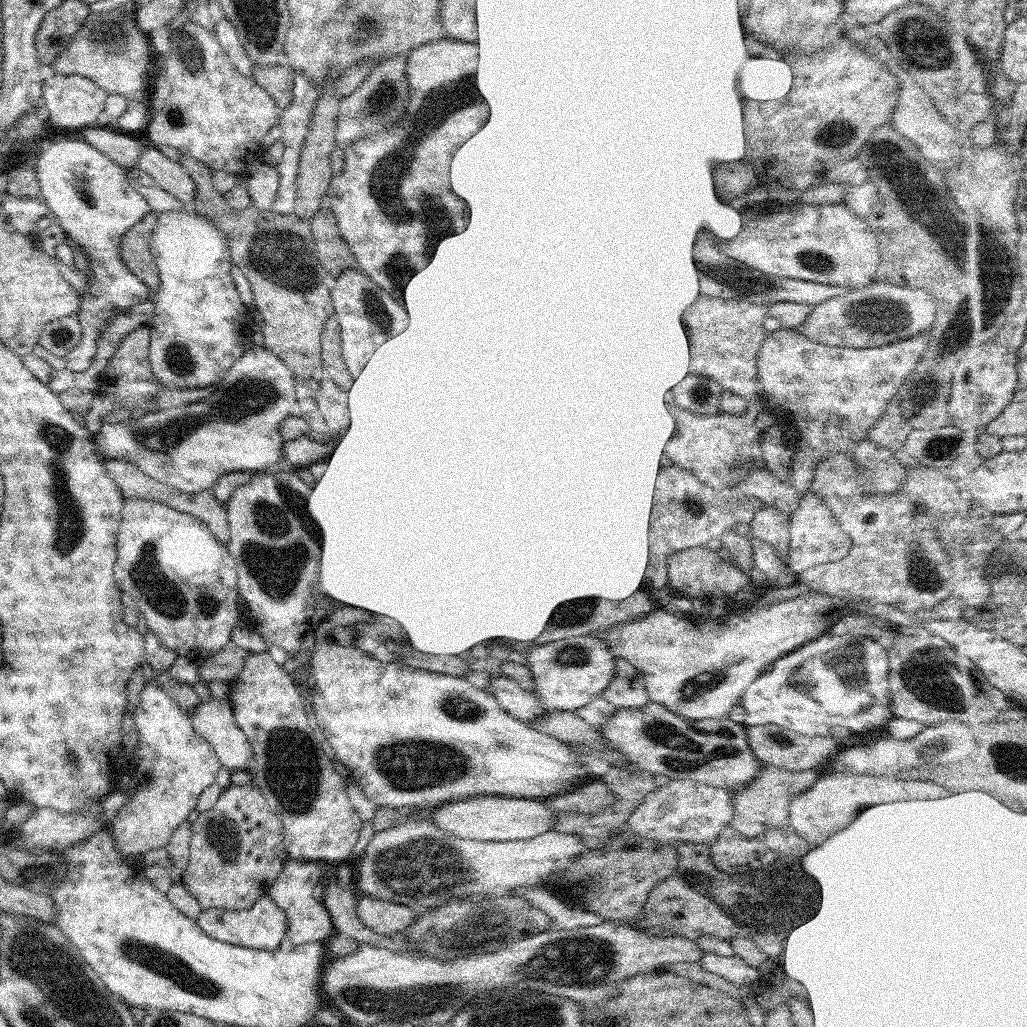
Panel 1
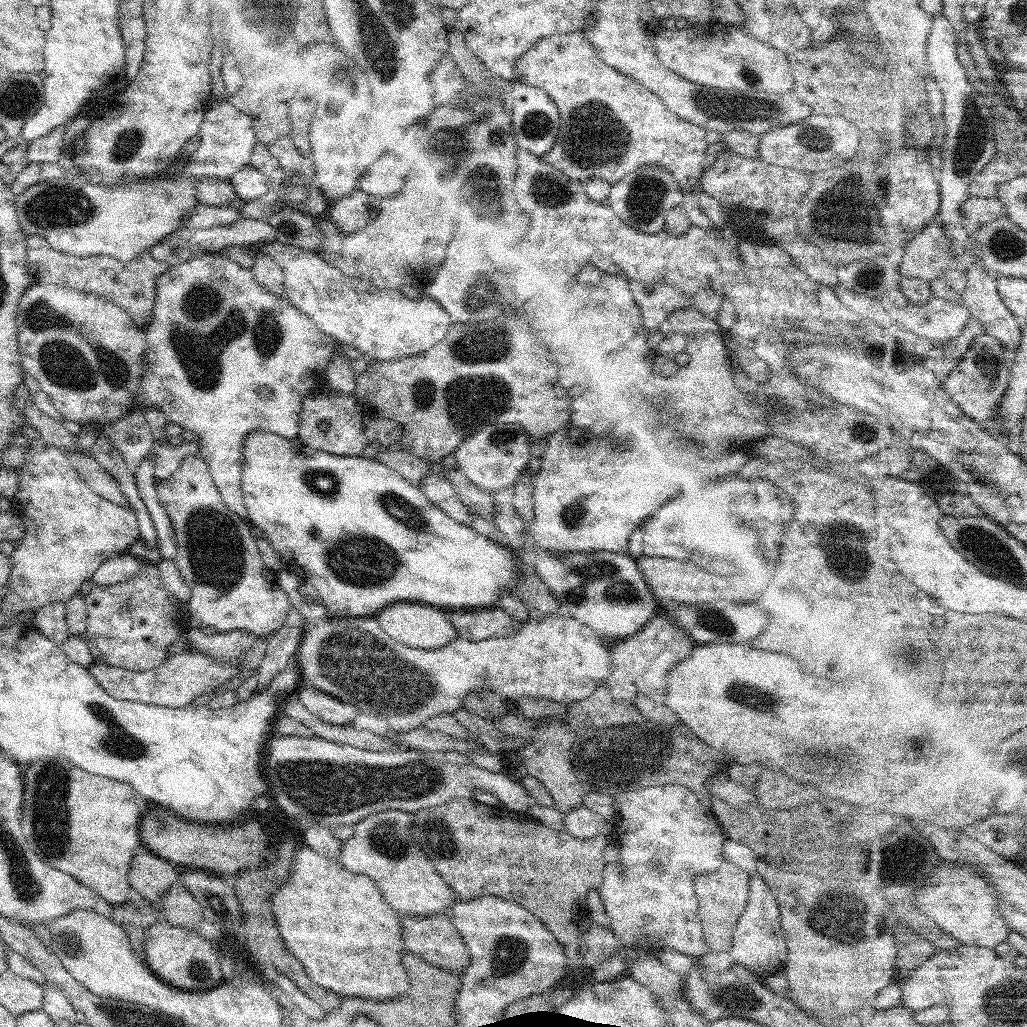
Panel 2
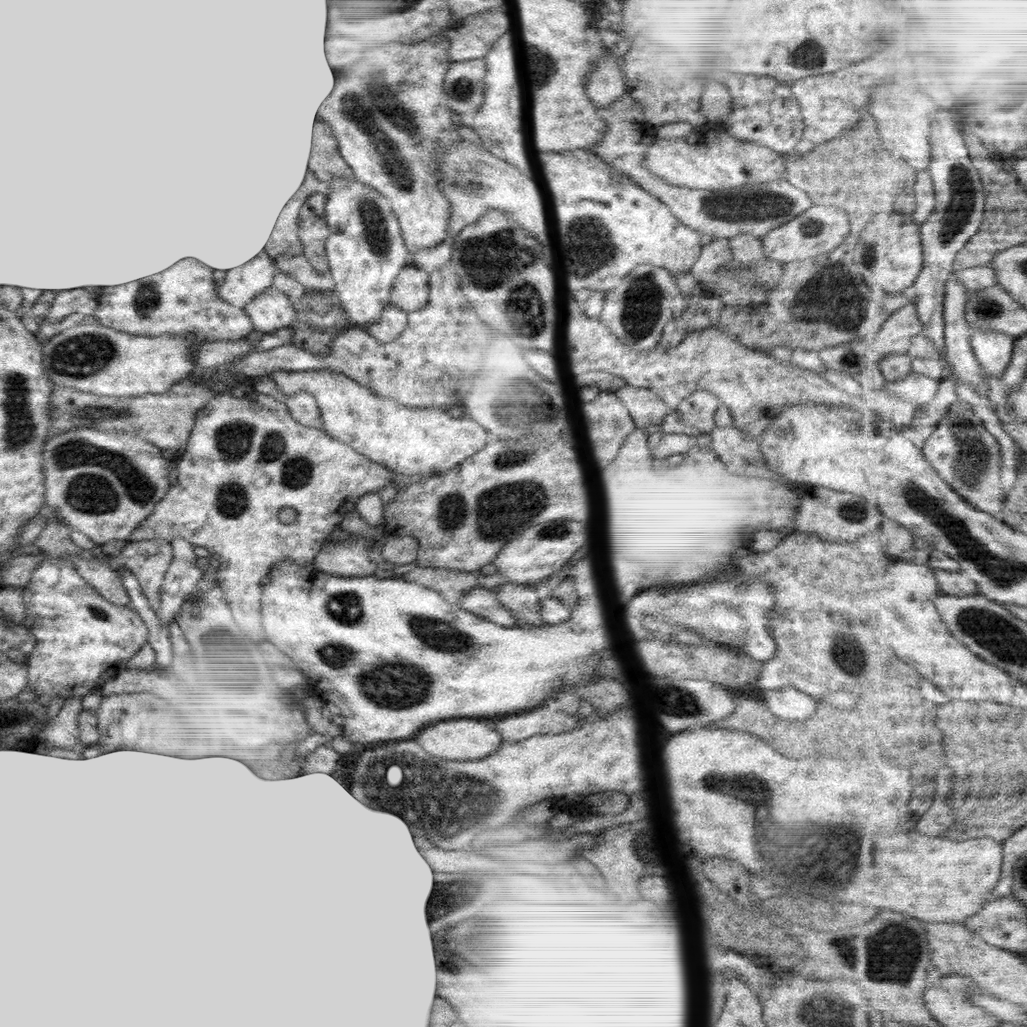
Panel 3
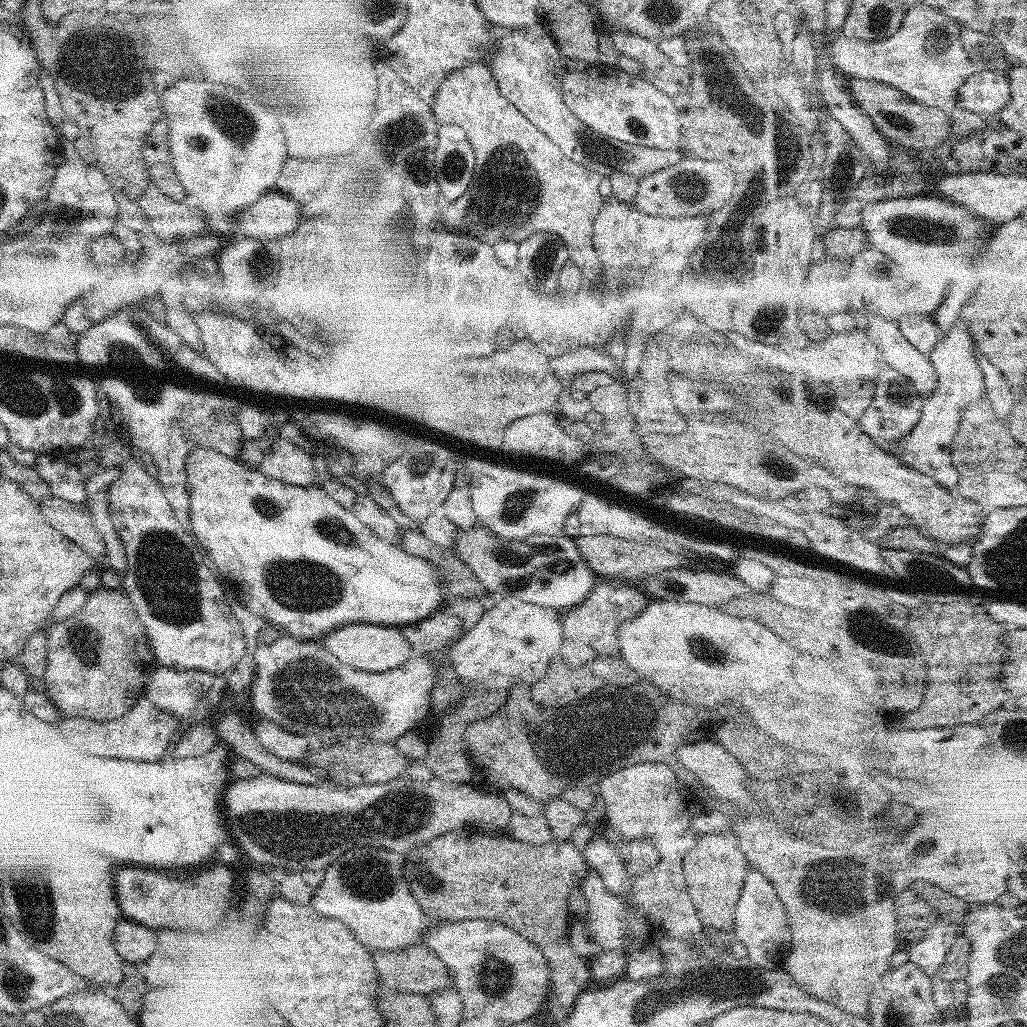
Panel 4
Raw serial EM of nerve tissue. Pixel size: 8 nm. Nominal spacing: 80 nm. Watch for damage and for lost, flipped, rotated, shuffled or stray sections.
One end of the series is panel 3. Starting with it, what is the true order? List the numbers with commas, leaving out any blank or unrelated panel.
3, 2, 4, 1

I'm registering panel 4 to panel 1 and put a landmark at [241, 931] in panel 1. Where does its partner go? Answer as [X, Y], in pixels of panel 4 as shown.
[116, 744]

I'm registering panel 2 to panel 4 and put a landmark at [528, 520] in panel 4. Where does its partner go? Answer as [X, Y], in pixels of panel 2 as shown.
[592, 525]

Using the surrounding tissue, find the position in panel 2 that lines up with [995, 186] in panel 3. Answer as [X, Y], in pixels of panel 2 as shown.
[1003, 113]

